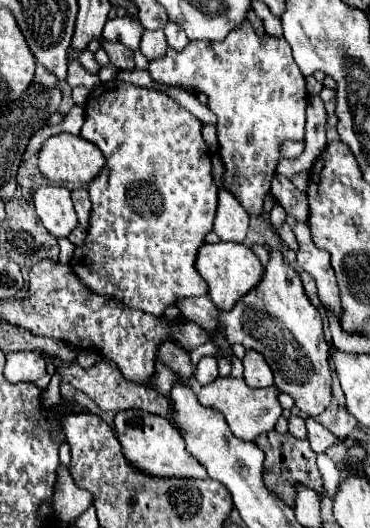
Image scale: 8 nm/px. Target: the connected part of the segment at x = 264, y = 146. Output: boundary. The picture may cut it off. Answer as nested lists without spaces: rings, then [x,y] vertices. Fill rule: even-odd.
[[[245,22],[239,30],[233,30],[223,42],[207,42],[207,40],[193,40],[187,44],[183,52],[173,48],[159,60],[149,64],[149,74],[157,84],[169,86],[183,86],[193,92],[203,92],[209,98],[209,108],[217,114],[217,134],[219,134],[219,150],[217,156],[221,158],[225,172],[223,172],[223,188],[237,196],[243,208],[249,214],[261,216],[263,212],[263,198],[271,188],[271,180],[275,174],[279,154],[279,144],[287,138],[304,141],[305,136],[305,78],[293,56],[289,52],[289,44],[283,38],[259,38],[249,22]]]

